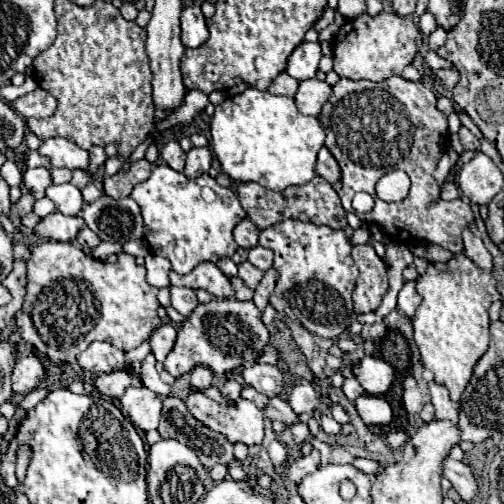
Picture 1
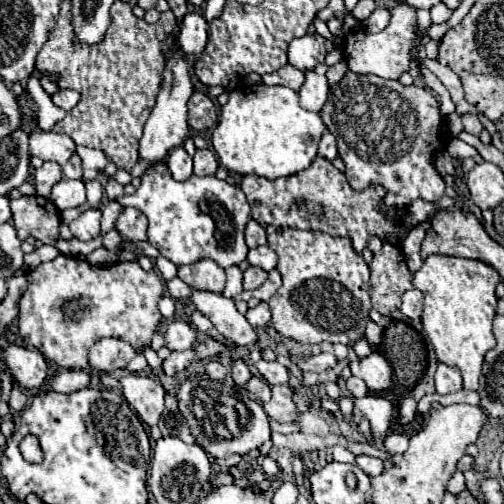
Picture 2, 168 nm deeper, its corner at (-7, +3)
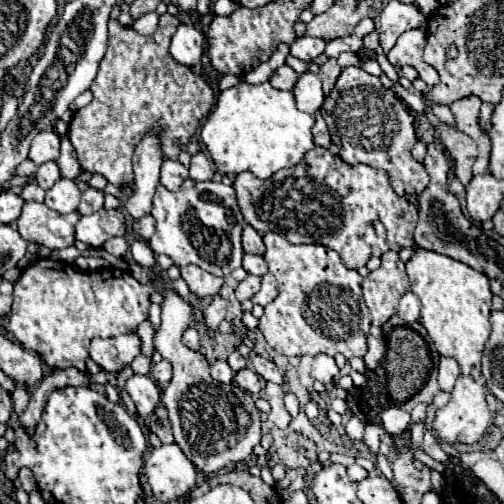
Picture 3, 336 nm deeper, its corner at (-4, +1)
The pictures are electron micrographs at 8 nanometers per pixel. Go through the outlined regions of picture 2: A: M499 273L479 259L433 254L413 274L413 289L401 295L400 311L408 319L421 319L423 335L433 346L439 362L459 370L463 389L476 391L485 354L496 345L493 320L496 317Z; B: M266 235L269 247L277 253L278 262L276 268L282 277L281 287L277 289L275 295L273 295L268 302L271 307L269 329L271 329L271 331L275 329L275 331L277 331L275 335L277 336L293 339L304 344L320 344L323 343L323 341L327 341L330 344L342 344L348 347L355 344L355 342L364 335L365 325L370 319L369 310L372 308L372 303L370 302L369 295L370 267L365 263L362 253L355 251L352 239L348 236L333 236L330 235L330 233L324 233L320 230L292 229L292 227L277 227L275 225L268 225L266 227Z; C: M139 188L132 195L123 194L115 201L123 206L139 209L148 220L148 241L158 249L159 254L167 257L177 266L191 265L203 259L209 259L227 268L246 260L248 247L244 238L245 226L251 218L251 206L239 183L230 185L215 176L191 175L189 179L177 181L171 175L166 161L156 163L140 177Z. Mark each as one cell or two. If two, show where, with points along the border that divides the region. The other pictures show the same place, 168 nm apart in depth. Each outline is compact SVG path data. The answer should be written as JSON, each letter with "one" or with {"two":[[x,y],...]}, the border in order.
{"A":{"two":[[414,288],[423,296],[420,318]]},"B":"one","C":"one"}

